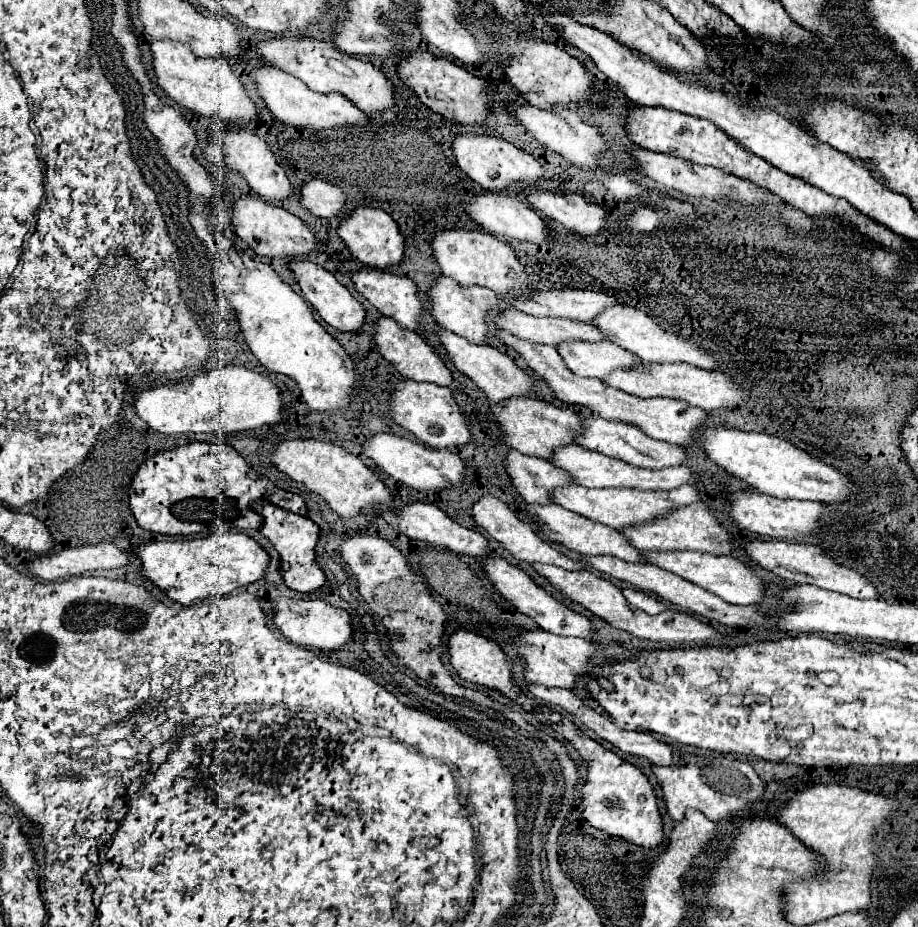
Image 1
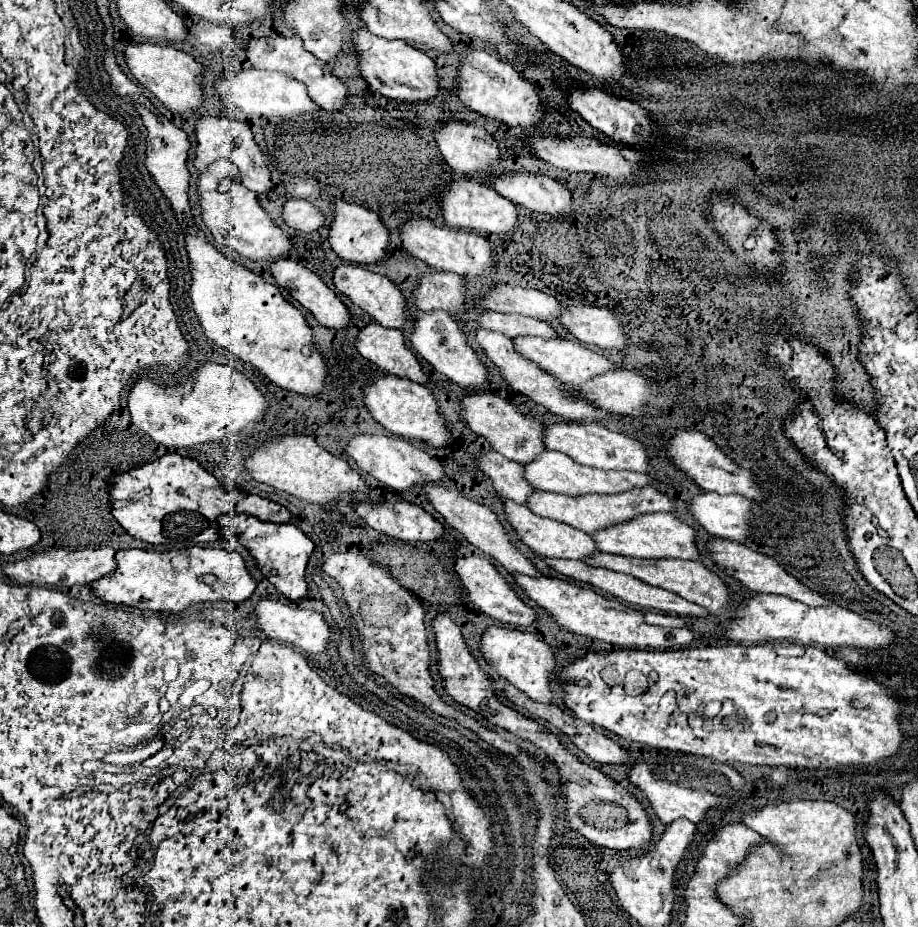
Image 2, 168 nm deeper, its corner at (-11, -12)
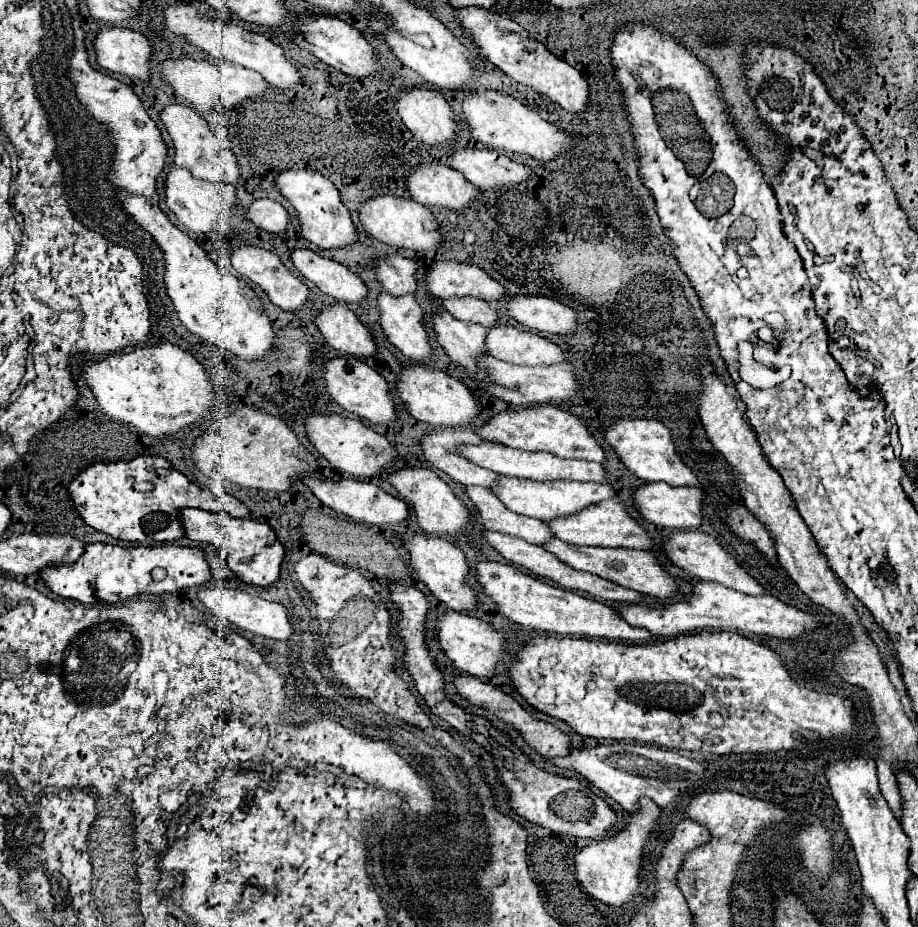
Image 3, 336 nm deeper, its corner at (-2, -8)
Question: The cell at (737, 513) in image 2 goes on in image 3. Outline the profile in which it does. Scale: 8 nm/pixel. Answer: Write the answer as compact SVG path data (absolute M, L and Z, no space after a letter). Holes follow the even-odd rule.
M653 482L641 486L635 492L635 506L639 512L653 524L661 528L679 528L679 530L697 530L703 524L703 500L705 490L693 486L667 486L665 482Z

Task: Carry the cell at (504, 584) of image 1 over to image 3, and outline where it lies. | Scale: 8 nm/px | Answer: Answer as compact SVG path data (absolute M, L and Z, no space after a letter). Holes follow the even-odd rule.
M403 536L401 540L411 552L411 566L417 578L427 584L427 588L437 600L445 602L451 610L473 610L479 606L475 588L467 584L469 562L461 548L439 536Z

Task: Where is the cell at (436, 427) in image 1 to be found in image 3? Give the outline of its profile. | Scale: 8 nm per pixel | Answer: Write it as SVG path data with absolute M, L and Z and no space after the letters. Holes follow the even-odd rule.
M347 356L347 358L335 358L325 364L325 380L329 394L333 400L343 406L347 412L369 420L371 424L391 424L397 420L395 412L395 400L391 396L391 388L387 380L369 364L361 362L359 358Z

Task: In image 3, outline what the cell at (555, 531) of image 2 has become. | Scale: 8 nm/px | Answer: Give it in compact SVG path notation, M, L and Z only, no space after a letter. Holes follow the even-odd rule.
M467 486L467 496L479 508L481 522L487 530L503 532L503 534L527 540L537 546L543 546L551 538L555 538L555 534L551 534L551 528L547 526L547 522L507 510L507 506L503 506L503 502L489 488Z

